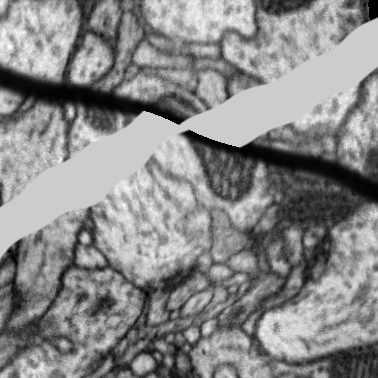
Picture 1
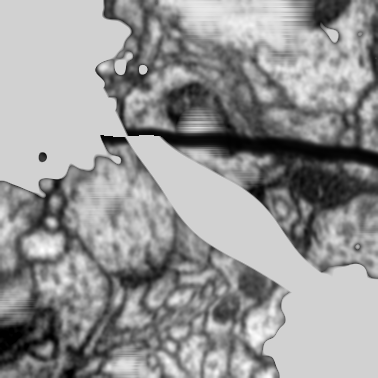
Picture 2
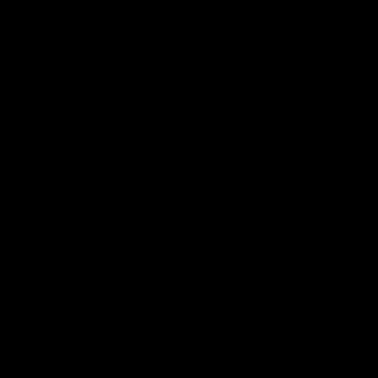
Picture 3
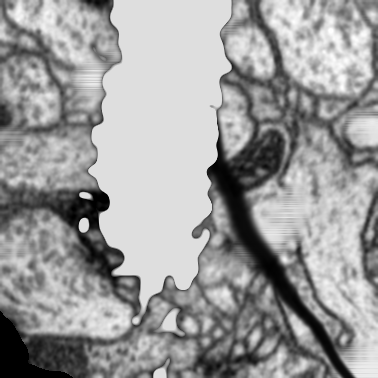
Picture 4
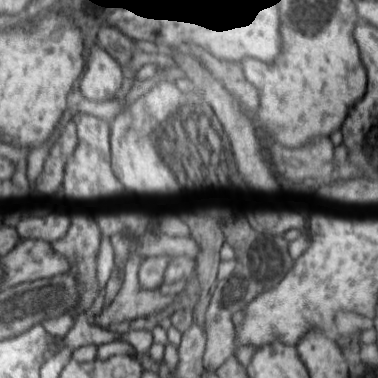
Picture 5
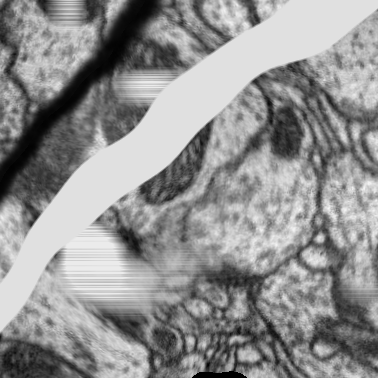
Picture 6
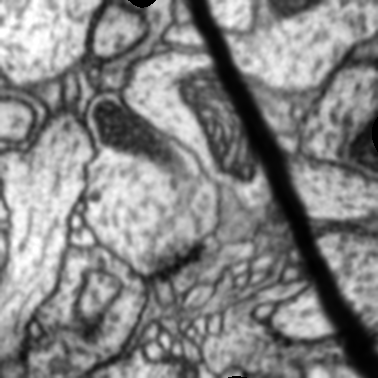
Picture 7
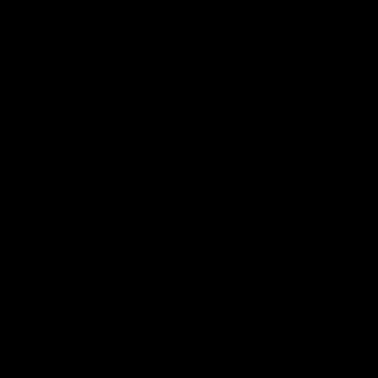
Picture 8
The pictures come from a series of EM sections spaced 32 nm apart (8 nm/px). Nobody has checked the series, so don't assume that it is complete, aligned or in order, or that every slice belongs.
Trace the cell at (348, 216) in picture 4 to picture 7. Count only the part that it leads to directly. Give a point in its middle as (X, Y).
(43, 183)

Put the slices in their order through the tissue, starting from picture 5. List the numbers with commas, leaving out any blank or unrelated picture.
5, 2, 6, 1, 7, 4

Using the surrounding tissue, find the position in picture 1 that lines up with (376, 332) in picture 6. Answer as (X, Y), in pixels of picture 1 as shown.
(12, 323)

